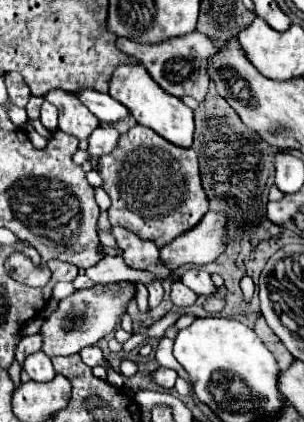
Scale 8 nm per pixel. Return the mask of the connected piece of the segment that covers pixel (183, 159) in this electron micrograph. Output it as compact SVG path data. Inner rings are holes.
M142 124L120 136L116 148L98 160L98 172L104 180L102 188L112 200L108 208L110 224L128 228L140 238L150 238L158 248L194 228L208 212L196 152L160 138L160 134Z

